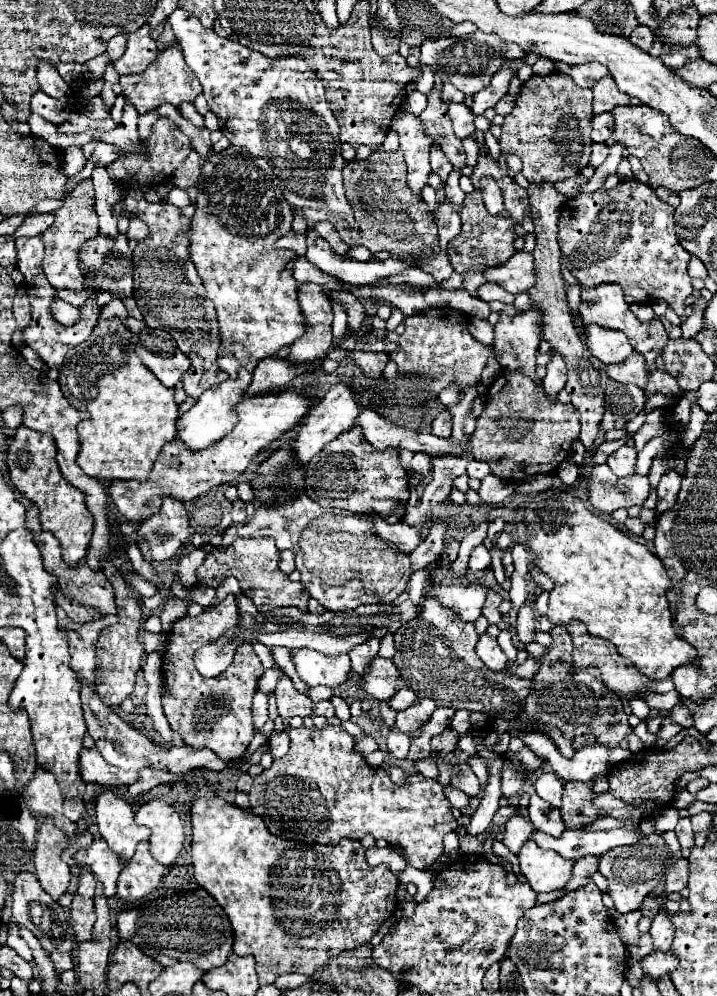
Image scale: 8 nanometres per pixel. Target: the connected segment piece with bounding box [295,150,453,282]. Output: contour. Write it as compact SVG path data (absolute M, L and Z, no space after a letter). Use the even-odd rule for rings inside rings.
M401 150L377 151L373 152L367 160L347 162L343 168L343 186L345 186L345 196L351 208L355 210L357 227L350 228L345 225L343 219L336 219L331 214L295 210L305 218L309 230L313 230L317 222L329 220L339 232L340 237L351 246L365 246L373 254L387 250L389 254L401 260L417 264L423 272L431 274L437 282L443 282L453 274L453 268L447 256L441 254L441 248L439 248L439 234L437 234L433 212L423 202L423 198L417 196L407 186L407 166L405 166L405 158ZM427 250L433 250L431 258L423 258Z

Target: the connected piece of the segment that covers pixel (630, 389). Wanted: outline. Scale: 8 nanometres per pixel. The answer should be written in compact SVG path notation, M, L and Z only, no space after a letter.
M607 380L605 386L605 414L601 420L601 430L625 428L625 424L635 418L645 406L645 392L635 384L619 384Z

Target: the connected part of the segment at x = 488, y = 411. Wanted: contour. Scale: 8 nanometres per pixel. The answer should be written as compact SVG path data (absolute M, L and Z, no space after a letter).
M507 370L489 386L487 400L469 444L475 460L491 466L491 474L517 482L537 474L551 474L569 458L571 446L579 438L579 412L575 412L573 404L551 404L543 388L537 388L519 372Z

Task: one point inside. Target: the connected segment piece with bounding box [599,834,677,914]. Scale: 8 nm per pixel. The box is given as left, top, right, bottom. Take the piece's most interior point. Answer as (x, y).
(633, 873)

